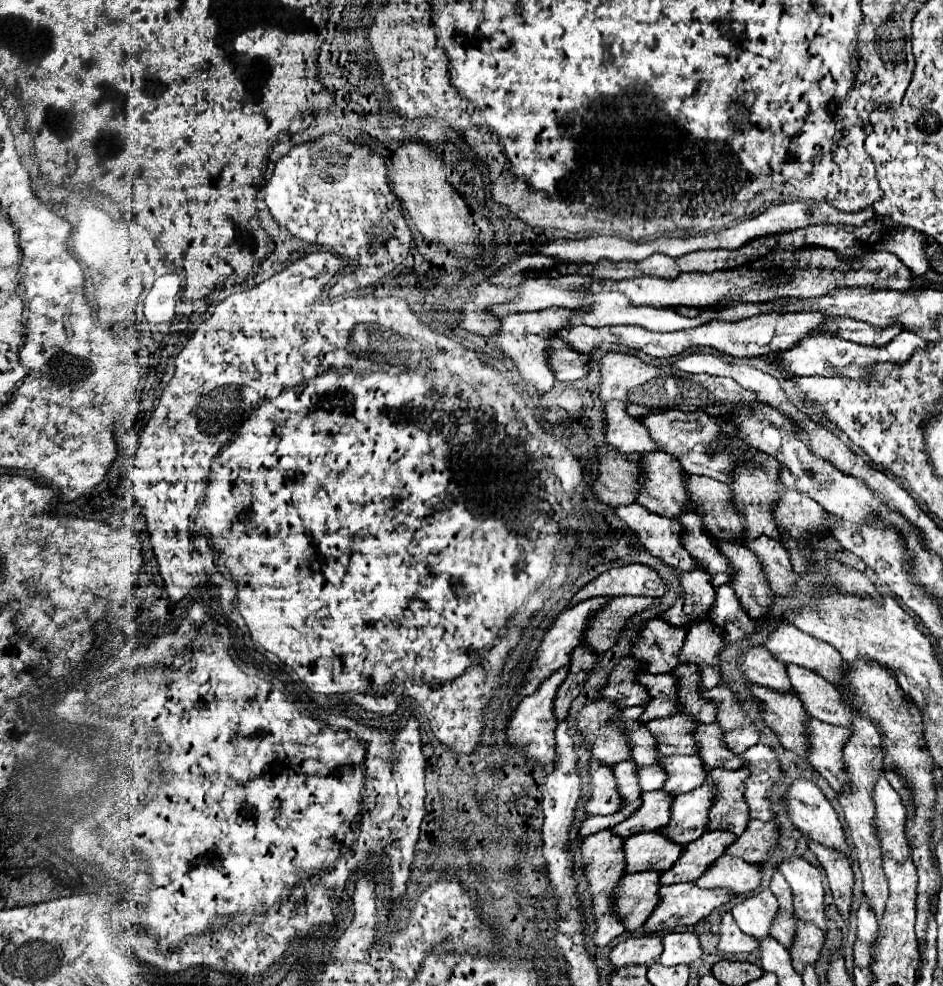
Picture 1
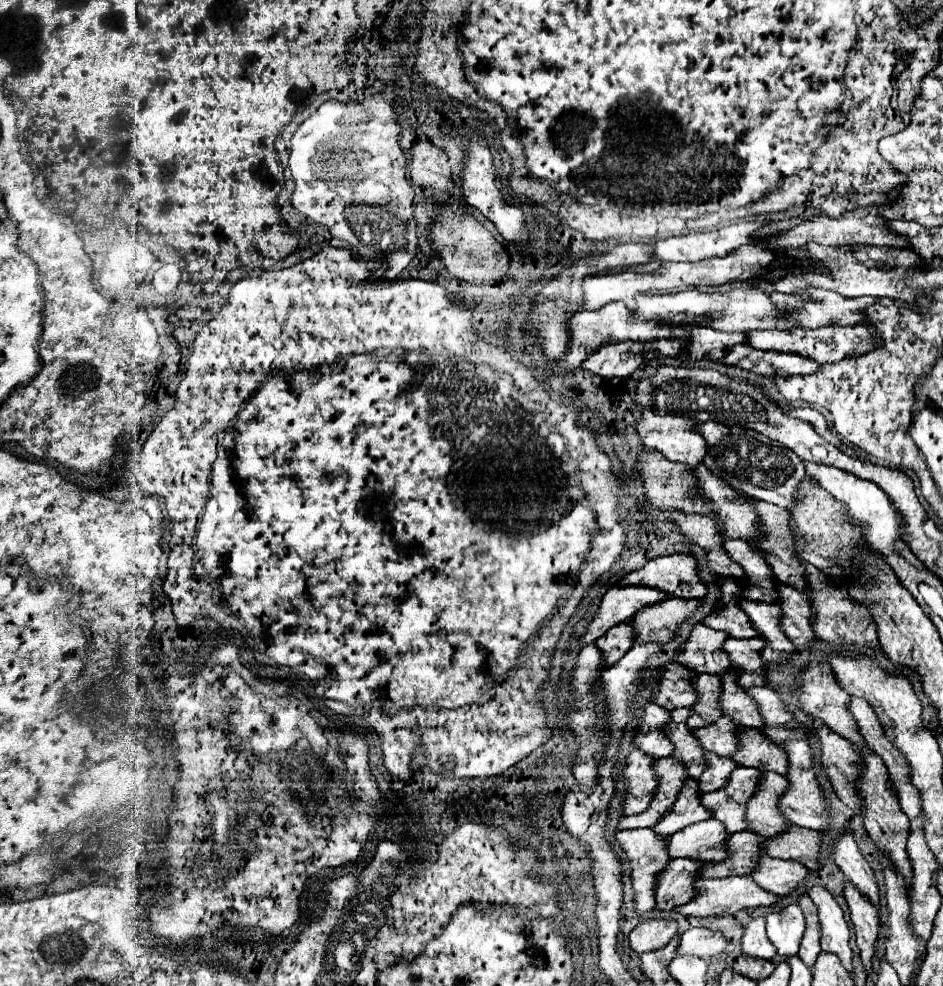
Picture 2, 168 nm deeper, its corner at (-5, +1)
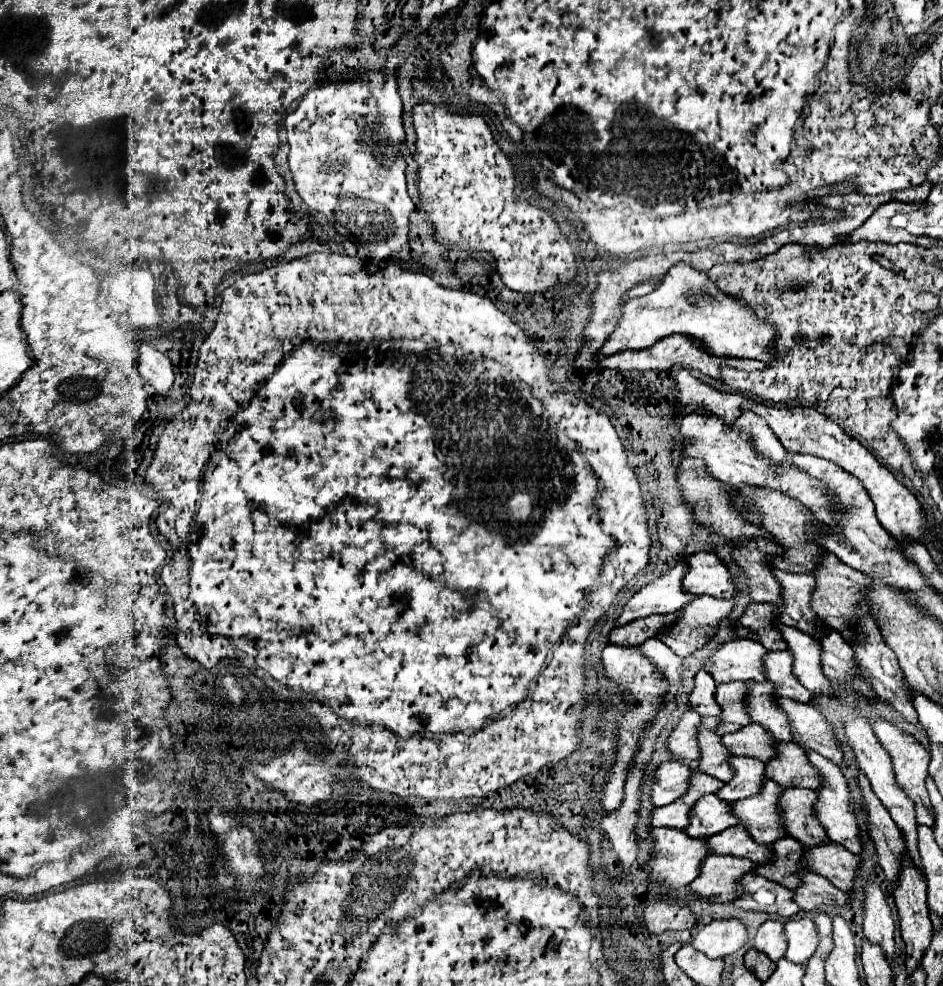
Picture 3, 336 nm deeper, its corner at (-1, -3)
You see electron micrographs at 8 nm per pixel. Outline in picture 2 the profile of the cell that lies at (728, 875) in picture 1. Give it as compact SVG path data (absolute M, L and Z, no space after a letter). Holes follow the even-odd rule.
M762 856L758 868L750 874L750 878L762 888L768 888L768 892L774 892L778 896L792 896L802 886L808 872L810 870L800 862Z

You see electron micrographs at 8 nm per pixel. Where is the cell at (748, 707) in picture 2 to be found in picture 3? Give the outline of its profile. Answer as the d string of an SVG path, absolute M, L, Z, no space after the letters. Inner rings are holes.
M748 682L748 714L776 740L792 740L788 718L774 704L776 688L768 682Z

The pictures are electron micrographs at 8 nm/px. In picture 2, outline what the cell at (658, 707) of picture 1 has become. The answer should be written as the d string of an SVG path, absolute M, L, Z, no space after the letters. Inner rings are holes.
M700 674L694 680L698 704L692 708L694 716L688 718L690 728L702 728L714 724L724 712L720 712L720 676Z

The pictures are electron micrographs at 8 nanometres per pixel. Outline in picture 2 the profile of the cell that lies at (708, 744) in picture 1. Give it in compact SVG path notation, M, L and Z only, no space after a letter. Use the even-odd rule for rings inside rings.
M742 730L740 732L740 750L732 756L742 766L752 766L758 770L772 770L784 776L788 772L788 756L780 744L770 742L760 730Z

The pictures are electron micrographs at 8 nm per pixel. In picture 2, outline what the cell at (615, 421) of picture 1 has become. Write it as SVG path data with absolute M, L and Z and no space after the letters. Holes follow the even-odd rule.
M644 410L636 430L648 448L662 452L668 460L698 466L708 454L708 444L696 432L696 424L698 420L672 414L658 416L652 410Z

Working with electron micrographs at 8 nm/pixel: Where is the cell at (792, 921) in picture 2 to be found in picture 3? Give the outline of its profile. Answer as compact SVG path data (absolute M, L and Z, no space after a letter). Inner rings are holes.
M808 916L786 920L784 936L788 940L788 954L784 954L784 958L794 964L804 964L816 950L816 926Z

